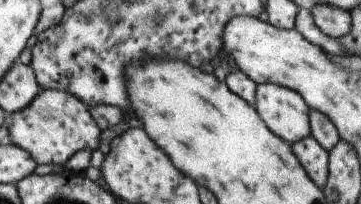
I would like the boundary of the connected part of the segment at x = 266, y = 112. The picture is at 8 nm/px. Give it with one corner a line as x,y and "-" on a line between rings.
269,83
257,84
254,105
267,129
287,143
310,136
309,110
295,91

